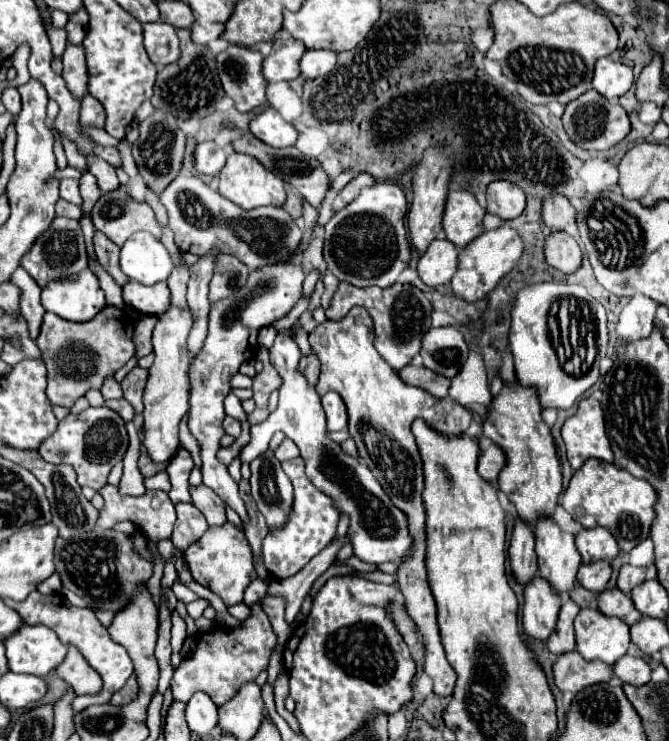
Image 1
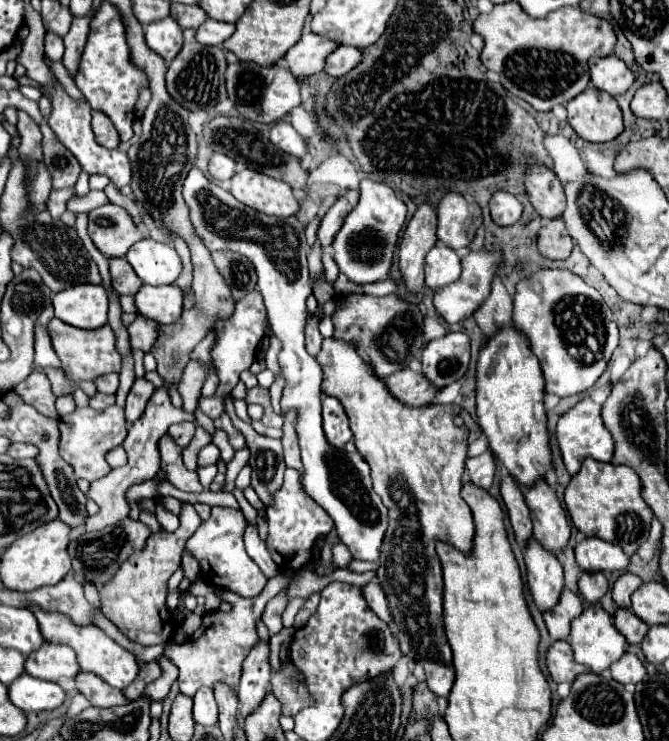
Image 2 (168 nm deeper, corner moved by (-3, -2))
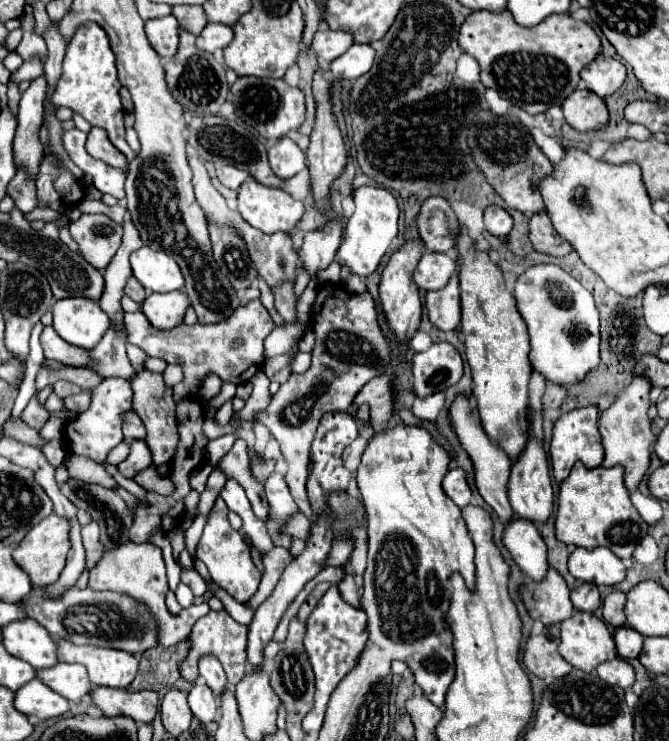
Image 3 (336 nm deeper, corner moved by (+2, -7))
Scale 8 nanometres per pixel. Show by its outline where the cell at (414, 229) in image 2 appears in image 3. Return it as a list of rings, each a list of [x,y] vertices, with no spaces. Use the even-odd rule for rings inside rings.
[[[409,238],[397,252],[391,254],[391,258],[381,274],[381,282],[379,282],[379,300],[381,300],[383,312],[387,316],[389,328],[403,342],[413,336],[413,332],[419,328],[419,322],[421,322],[421,300],[419,300],[419,288],[413,282],[413,270],[417,266],[417,262],[421,260],[423,248],[425,248],[425,244],[421,238]]]

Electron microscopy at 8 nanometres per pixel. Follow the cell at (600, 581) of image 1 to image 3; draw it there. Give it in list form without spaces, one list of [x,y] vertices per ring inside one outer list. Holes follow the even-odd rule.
[[[583,582],[579,588],[571,590],[571,602],[577,610],[587,610],[587,612],[595,612],[601,604],[599,598],[599,590],[595,584],[591,582]]]

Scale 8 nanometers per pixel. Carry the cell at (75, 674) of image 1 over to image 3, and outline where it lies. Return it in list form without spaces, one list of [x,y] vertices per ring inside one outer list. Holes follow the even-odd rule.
[[[93,688],[91,702],[105,716],[119,716],[119,714],[125,716],[127,714],[137,724],[153,722],[157,708],[159,708],[159,696],[157,696],[157,692],[151,692],[151,690],[115,692],[113,688]]]

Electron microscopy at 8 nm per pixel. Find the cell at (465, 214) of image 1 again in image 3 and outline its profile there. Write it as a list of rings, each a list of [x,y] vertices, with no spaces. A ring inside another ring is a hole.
[[[439,196],[427,198],[423,202],[421,212],[417,216],[417,228],[419,228],[421,240],[425,242],[425,248],[431,252],[447,252],[447,250],[455,248],[455,240],[459,238],[459,220],[457,220],[453,208],[449,206],[449,202]]]

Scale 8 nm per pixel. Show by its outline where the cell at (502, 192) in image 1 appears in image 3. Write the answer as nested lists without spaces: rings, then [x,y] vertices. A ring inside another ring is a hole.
[[[489,206],[485,210],[485,228],[493,236],[505,236],[513,228],[513,218],[511,218],[511,214],[505,208],[501,208],[501,206]]]

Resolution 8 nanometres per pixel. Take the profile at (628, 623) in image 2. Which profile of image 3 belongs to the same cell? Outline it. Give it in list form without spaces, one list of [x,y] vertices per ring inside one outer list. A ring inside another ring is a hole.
[[[621,626],[619,630],[615,630],[613,634],[615,638],[615,646],[621,658],[637,658],[643,646],[643,636],[639,636],[639,632],[635,632],[629,626]]]

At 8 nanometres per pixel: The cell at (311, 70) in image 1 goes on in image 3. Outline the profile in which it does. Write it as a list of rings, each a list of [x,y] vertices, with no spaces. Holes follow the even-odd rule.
[[[353,44],[345,54],[335,58],[329,66],[335,78],[339,80],[357,80],[373,64],[375,52],[369,44]]]

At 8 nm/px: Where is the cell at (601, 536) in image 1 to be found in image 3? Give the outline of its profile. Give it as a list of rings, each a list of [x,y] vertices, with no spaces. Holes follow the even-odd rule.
[[[575,548],[569,556],[569,572],[583,582],[613,586],[625,578],[625,566],[609,548]]]

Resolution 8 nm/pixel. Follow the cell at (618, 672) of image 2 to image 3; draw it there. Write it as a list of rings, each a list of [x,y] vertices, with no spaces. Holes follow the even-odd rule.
[[[613,656],[611,660],[599,664],[597,668],[597,674],[603,682],[611,684],[611,686],[619,686],[619,688],[629,688],[635,684],[635,670],[633,666],[619,658],[619,656]]]

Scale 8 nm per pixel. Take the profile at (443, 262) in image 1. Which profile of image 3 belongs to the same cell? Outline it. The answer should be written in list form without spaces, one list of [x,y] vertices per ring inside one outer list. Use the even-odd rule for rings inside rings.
[[[425,252],[415,268],[415,284],[423,290],[441,290],[455,274],[455,262],[447,254]]]

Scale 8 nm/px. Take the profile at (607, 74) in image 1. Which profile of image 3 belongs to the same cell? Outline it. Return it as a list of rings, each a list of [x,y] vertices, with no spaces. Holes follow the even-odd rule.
[[[599,56],[589,66],[581,70],[581,78],[587,86],[587,90],[595,92],[601,98],[607,98],[609,94],[617,92],[625,82],[625,66],[617,62],[615,58]]]

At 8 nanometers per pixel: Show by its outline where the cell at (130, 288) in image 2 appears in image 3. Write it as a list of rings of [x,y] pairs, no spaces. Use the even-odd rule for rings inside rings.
[[[131,276],[131,280],[127,280],[127,284],[125,284],[125,294],[131,298],[131,300],[135,300],[139,306],[141,306],[141,302],[147,298],[147,292],[145,292],[145,288]]]

